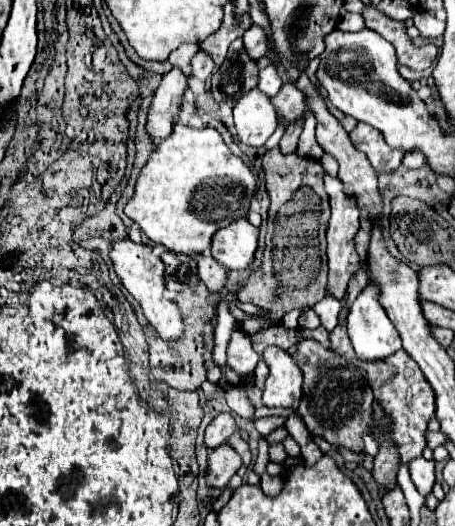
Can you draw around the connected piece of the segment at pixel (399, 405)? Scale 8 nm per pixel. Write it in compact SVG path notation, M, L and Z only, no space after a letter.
M336 326L330 332L330 348L336 354L340 354L342 358L346 358L346 362L362 368L368 374L368 384L374 390L374 398L382 402L382 406L386 410L386 418L394 418L394 438L400 444L402 462L408 466L414 458L422 456L422 450L426 446L426 440L424 440L426 422L434 414L434 392L432 392L430 384L426 382L426 378L422 376L418 364L404 350L386 358L386 362L362 362L362 360L358 360L352 346L350 346L346 326Z

